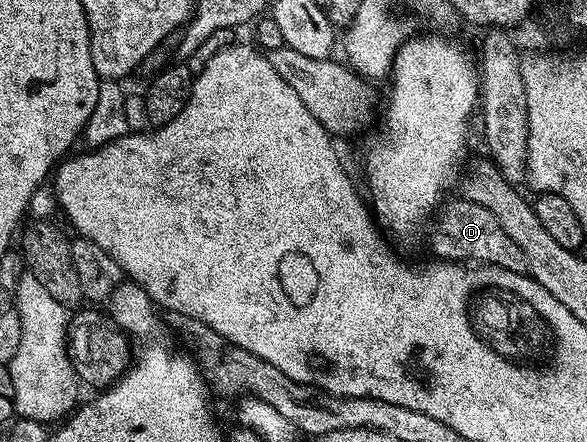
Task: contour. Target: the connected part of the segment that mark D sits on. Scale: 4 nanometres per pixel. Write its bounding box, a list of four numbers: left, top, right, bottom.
[432,201,525,272]

